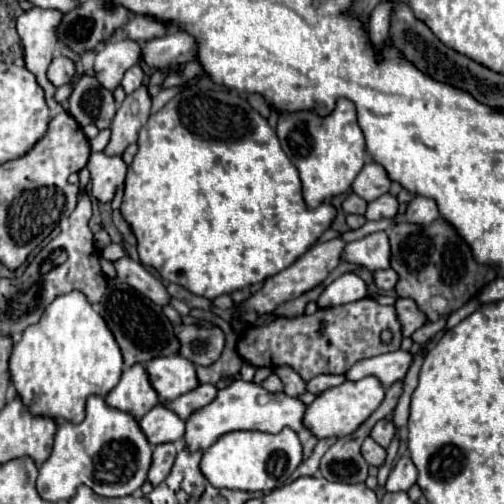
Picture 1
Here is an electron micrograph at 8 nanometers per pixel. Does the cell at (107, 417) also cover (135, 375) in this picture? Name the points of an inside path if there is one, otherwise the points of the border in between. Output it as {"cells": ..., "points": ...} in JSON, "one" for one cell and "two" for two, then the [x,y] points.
{"cells":"two","points":[[104,397],[106,404],[110,406],[110,408],[116,408],[116,410],[127,412],[128,414],[131,414],[137,421],[139,421]]}

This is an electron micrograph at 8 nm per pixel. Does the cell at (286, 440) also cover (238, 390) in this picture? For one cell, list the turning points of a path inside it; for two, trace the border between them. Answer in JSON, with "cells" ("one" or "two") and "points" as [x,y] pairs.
{"cells":"two","points":[[203,451],[210,448],[220,436],[224,436],[228,432],[258,431],[277,434],[288,427],[299,433]]}

